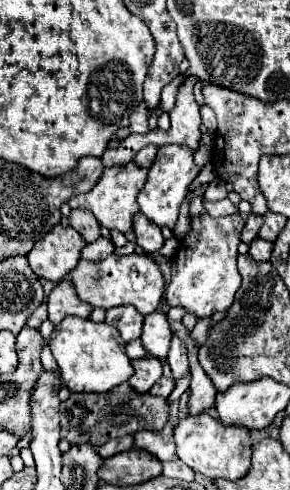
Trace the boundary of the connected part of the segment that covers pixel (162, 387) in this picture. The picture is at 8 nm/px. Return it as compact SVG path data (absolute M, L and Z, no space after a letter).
M159 378L159 382L151 388L151 392L153 392L155 396L167 398L167 396L173 392L173 388L175 388L175 382L173 382L171 378Z

